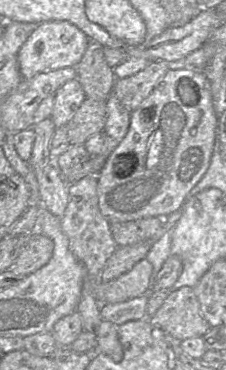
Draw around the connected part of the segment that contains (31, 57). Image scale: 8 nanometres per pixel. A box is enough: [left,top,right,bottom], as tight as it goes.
[18,21,89,80]

